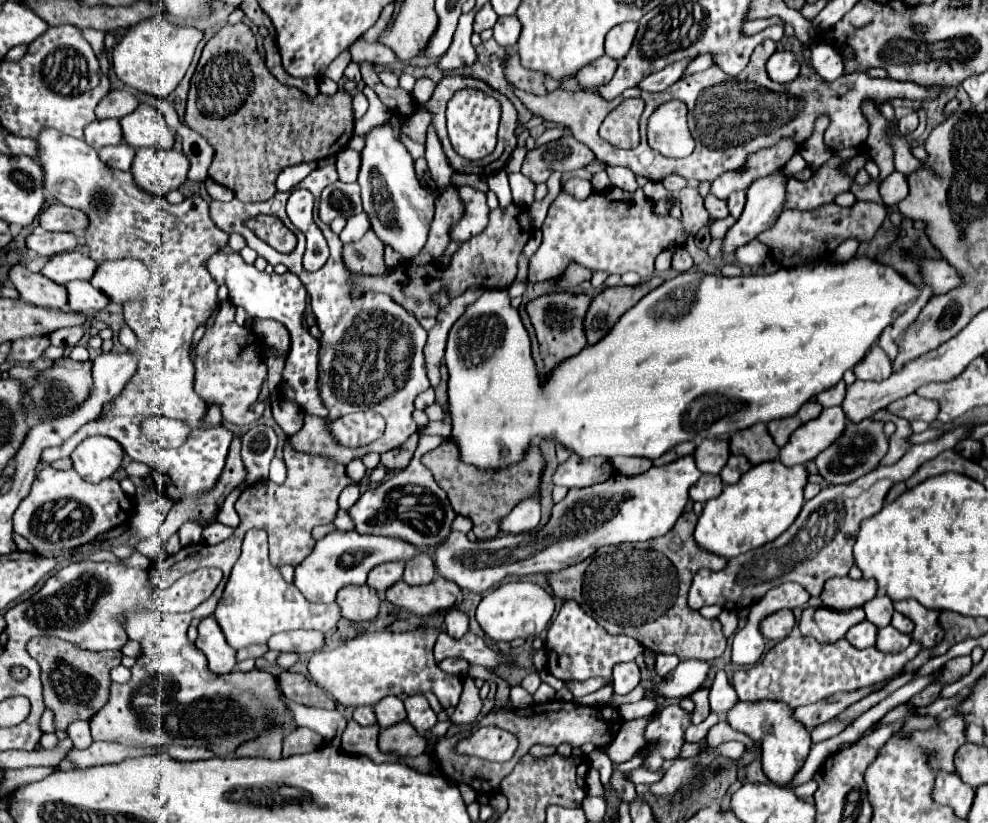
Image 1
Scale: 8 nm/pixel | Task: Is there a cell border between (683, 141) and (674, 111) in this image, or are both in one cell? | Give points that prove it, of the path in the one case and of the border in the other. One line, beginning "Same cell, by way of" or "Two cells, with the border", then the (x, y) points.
Same cell, by way of (674, 126)

